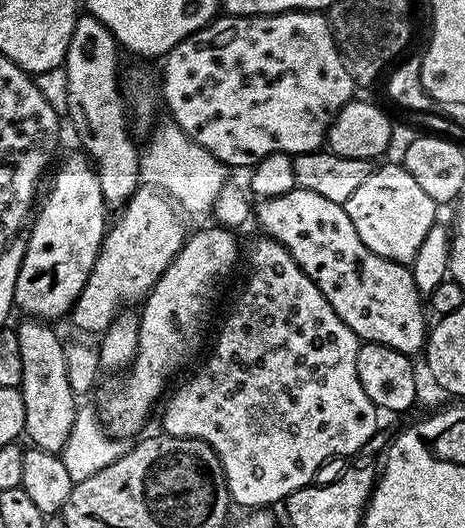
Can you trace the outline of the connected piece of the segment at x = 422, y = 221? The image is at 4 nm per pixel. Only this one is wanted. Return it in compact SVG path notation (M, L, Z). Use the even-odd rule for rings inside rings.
M403 165L381 167L378 171L376 168L367 181L347 197L343 206L347 217L351 217L351 225L355 225L355 233L359 233L359 241L363 241L371 253L406 265L412 264L428 231L439 219L439 205L423 193L423 188Z

